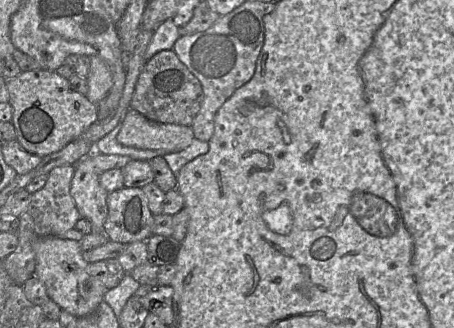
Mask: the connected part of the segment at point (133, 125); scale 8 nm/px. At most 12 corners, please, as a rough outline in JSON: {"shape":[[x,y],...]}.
{"shape":[[134,109],[117,141],[138,149],[179,152],[191,126],[160,123]]}

